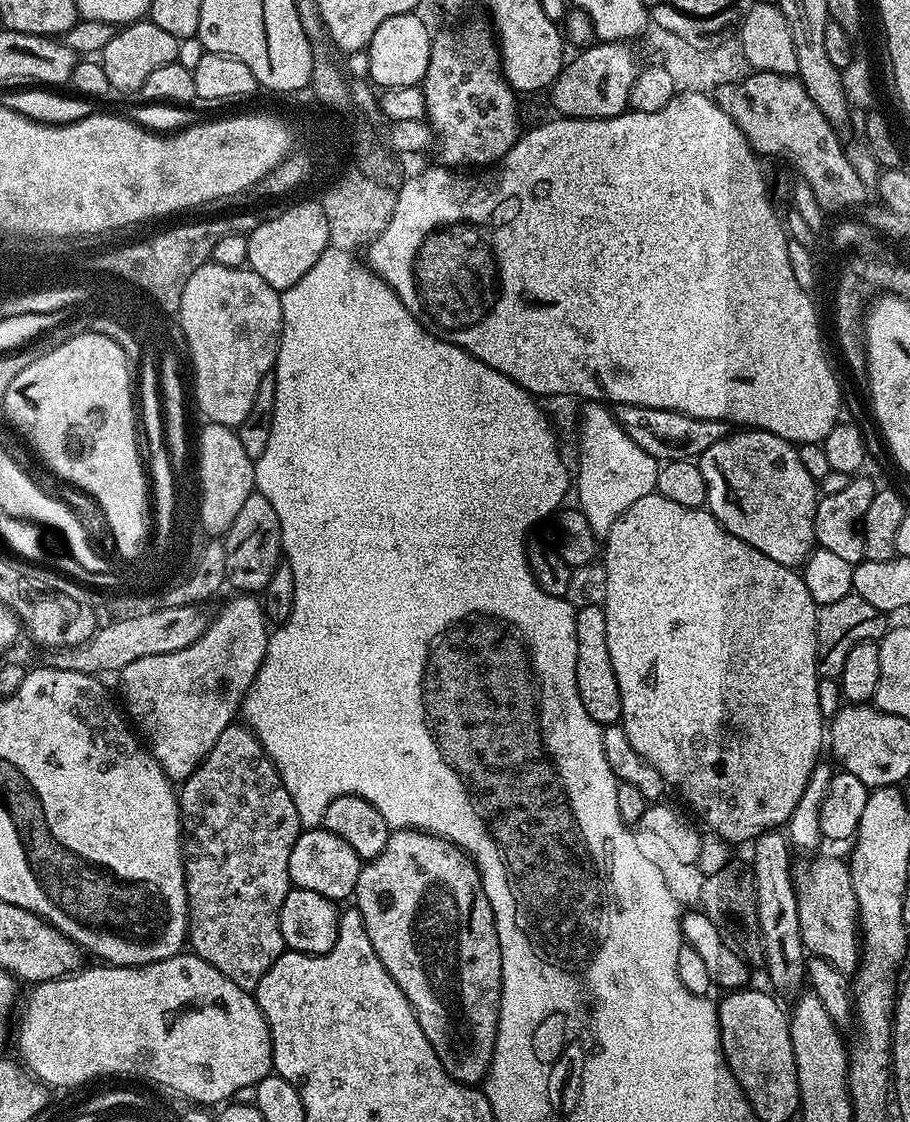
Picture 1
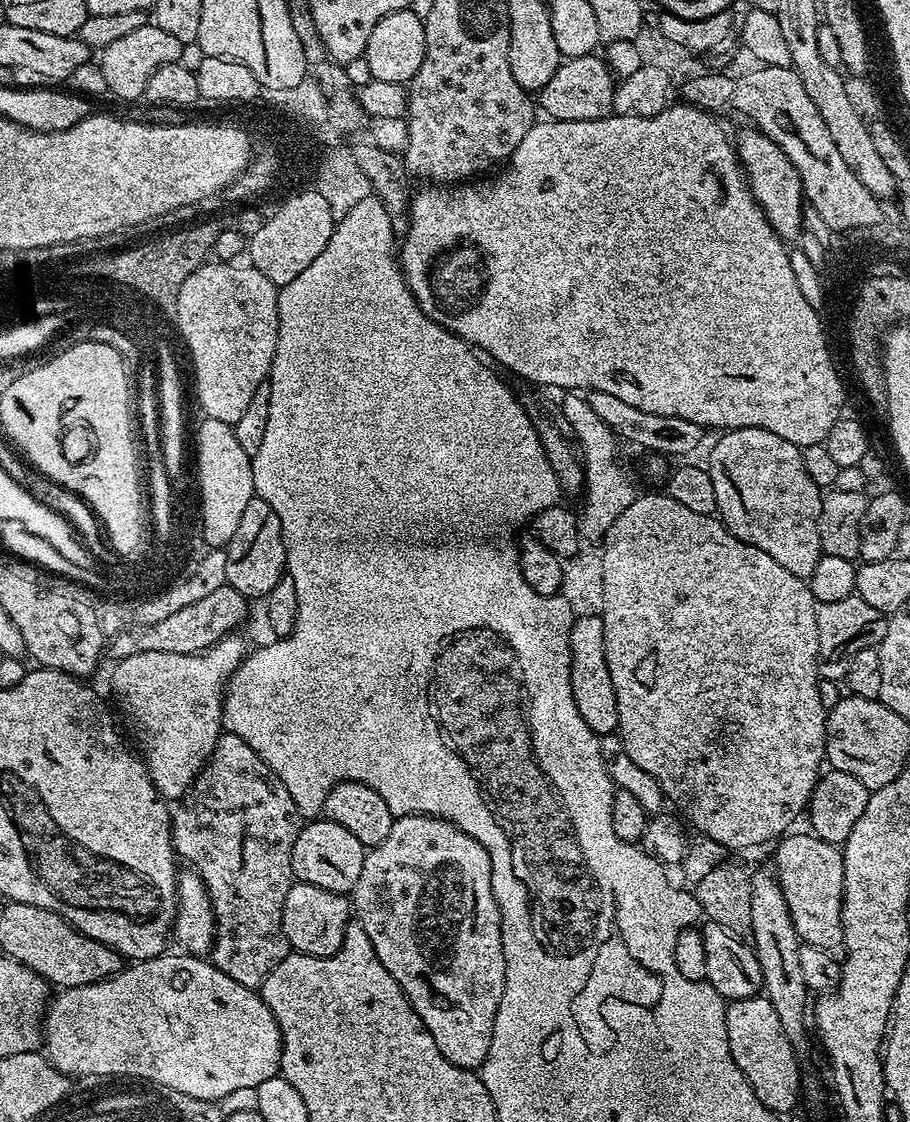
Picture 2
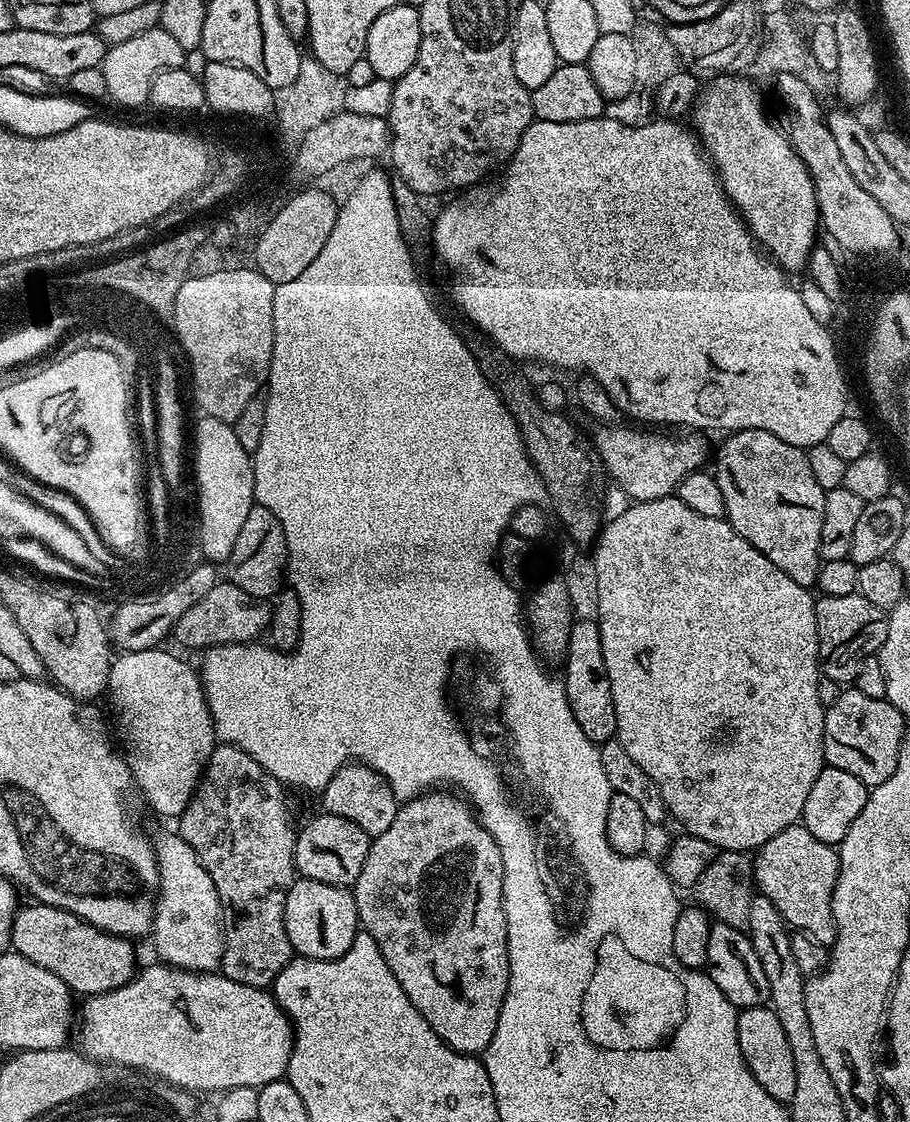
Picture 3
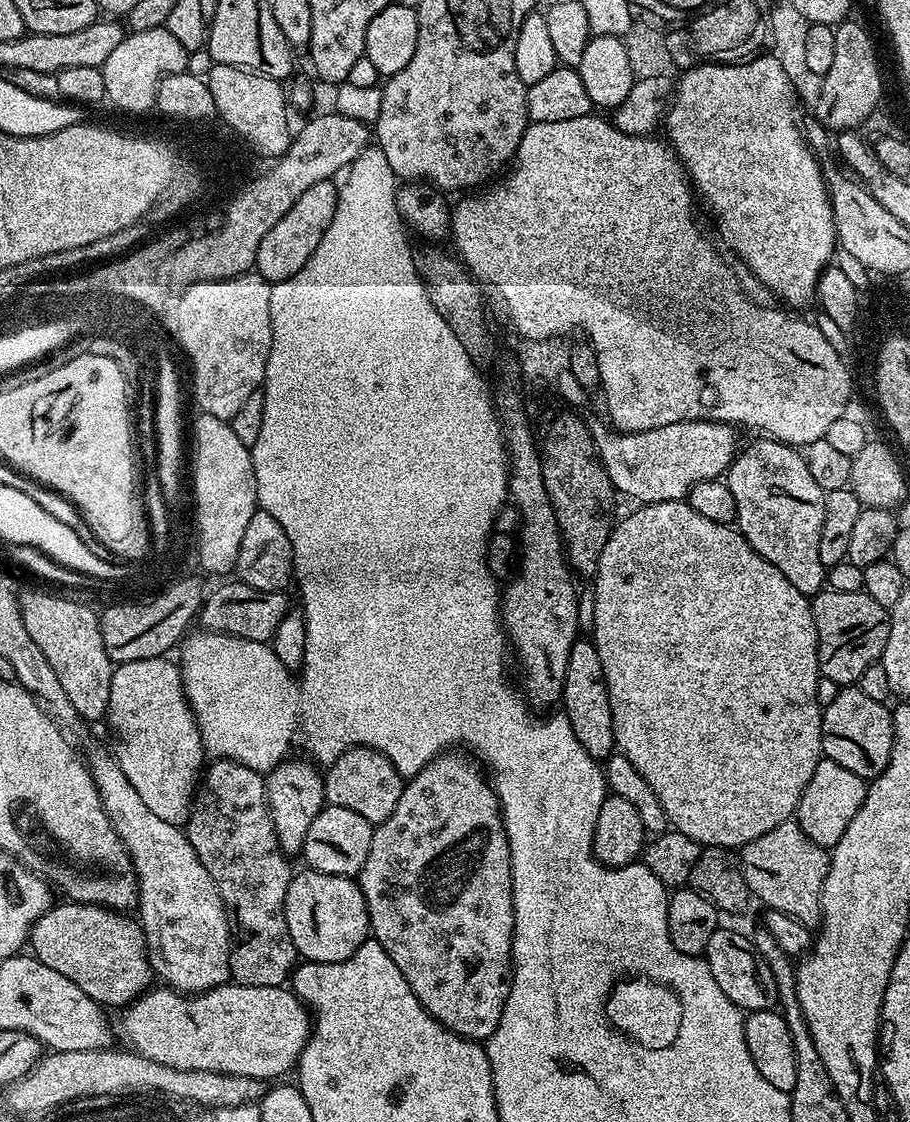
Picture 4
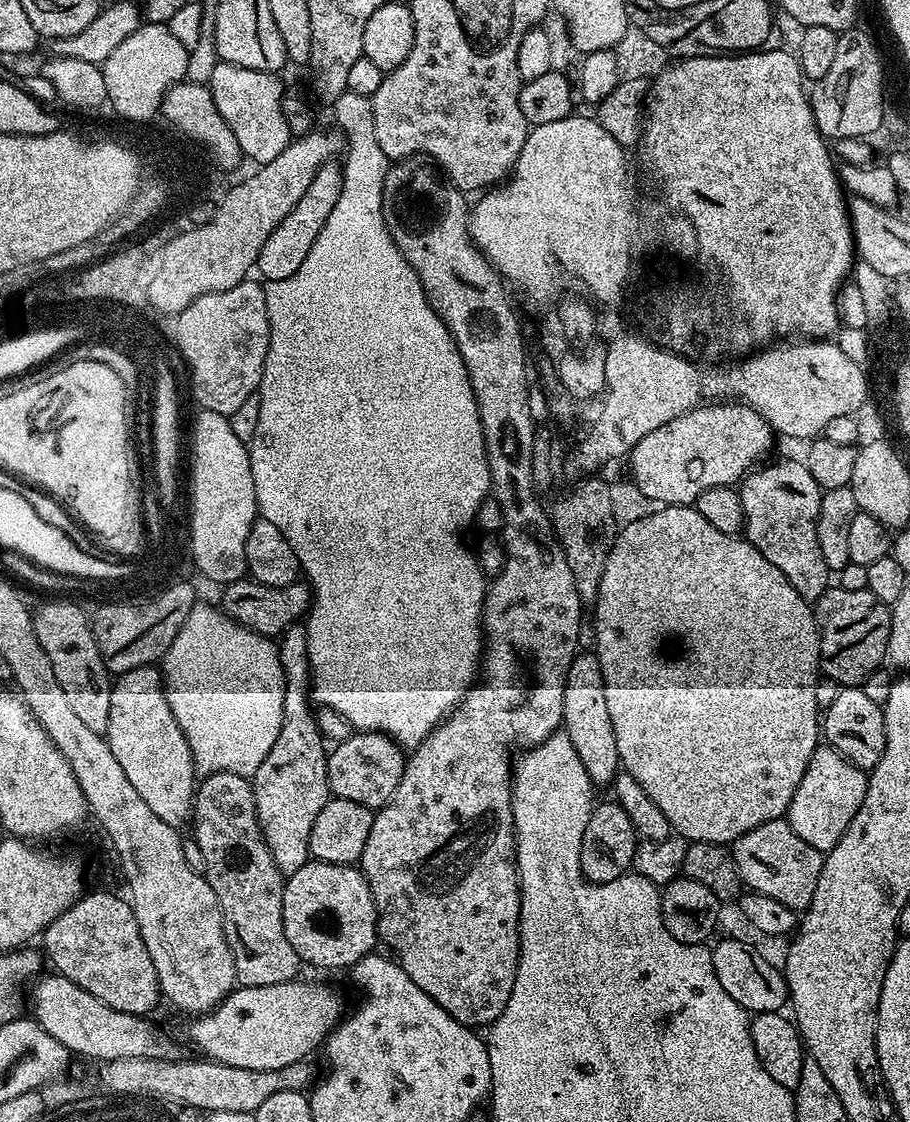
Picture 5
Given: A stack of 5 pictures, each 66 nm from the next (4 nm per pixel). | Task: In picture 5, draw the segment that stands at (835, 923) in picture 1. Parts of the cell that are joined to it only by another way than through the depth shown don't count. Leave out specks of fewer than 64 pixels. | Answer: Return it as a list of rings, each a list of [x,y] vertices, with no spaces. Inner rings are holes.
[[[781,818],[762,822],[730,845],[732,861],[740,875],[741,885],[758,894],[770,894],[770,898],[782,902],[791,912],[803,913],[812,904],[814,890],[818,890],[818,874],[822,874],[825,853],[814,850]]]

